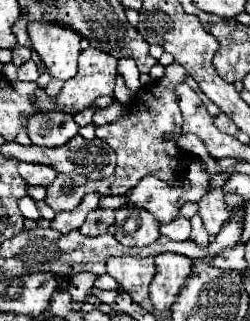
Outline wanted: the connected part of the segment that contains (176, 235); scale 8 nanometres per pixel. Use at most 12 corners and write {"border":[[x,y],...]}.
{"border":[[184,217],[158,223],[160,235],[186,241],[190,223]]}

